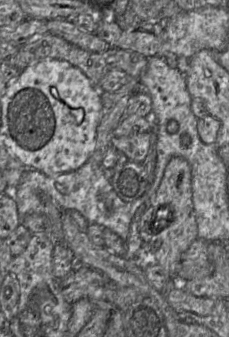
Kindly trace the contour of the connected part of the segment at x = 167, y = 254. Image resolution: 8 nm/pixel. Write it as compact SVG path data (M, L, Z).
M172 157L168 162L161 183L154 196L150 198L150 206L154 208L154 217L156 211L163 207L167 206L172 212L172 219L169 221L169 224L160 229L155 230L157 233L154 234L153 238L149 242L150 245L150 258L151 260L157 262L170 276L176 276L176 264L180 255L185 252L189 246L195 241L198 236L198 228L196 223L196 215L193 207L192 200L192 185L191 185L191 168L189 163L182 157Z

